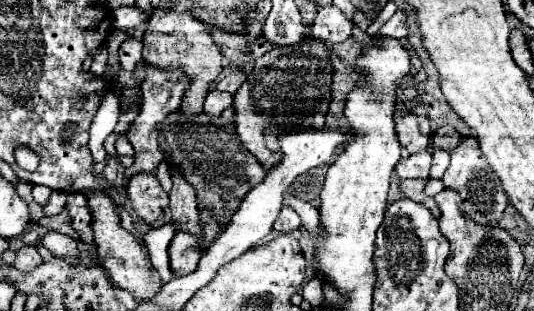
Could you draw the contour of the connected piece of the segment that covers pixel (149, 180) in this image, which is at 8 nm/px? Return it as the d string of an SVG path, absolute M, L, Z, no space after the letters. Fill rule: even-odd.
M154 173L132 175L126 183L126 195L142 223L156 229L170 221L168 193L160 187Z

